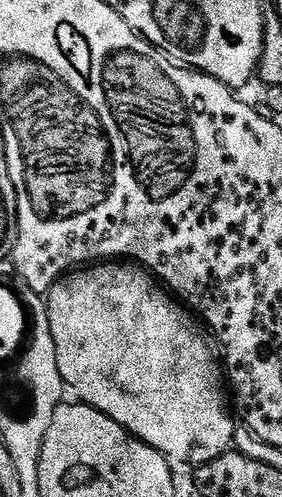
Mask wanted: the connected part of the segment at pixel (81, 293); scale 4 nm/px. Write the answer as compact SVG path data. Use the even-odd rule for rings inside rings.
M96 262L91 266L84 266L79 270L73 270L61 276L56 285L46 293L46 303L50 334L54 338L54 350L58 358L60 377L63 378L65 385L71 391L72 388L76 391L75 399L77 401L86 403L94 410L106 414L111 420L122 425L129 434L138 437L142 442L146 442L151 448L156 448L172 462L199 466L218 458L222 453L233 447L237 421L230 411L229 397L228 400L224 397L226 368L222 363L221 349L215 339L202 327L201 321L179 299L169 295L158 283L155 276L132 262Z

